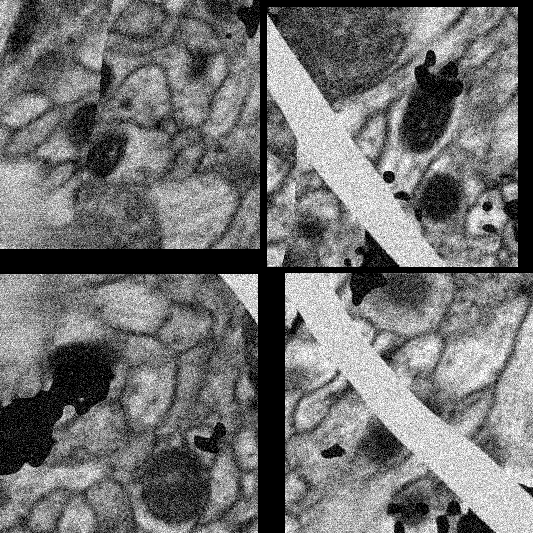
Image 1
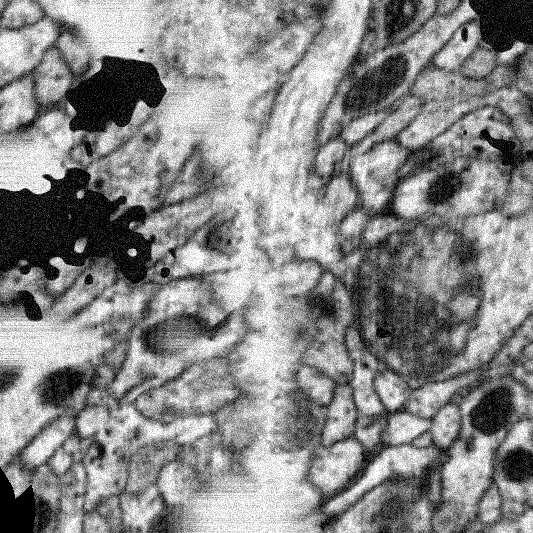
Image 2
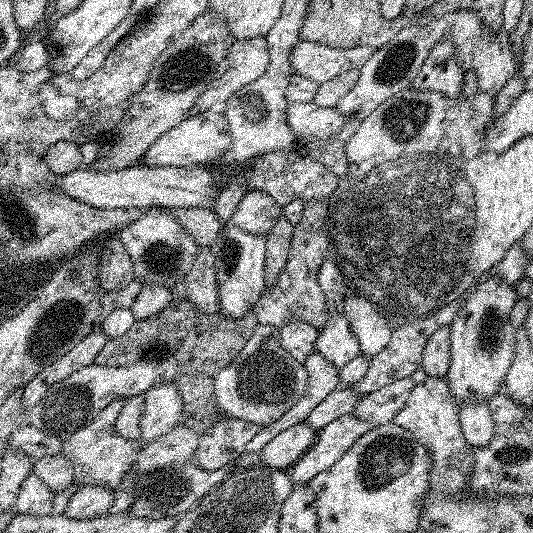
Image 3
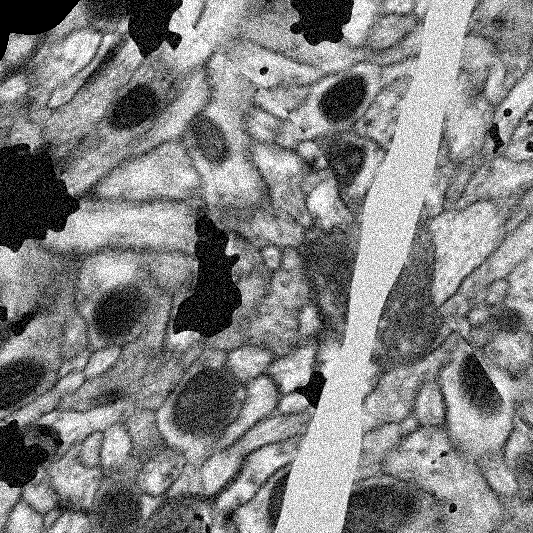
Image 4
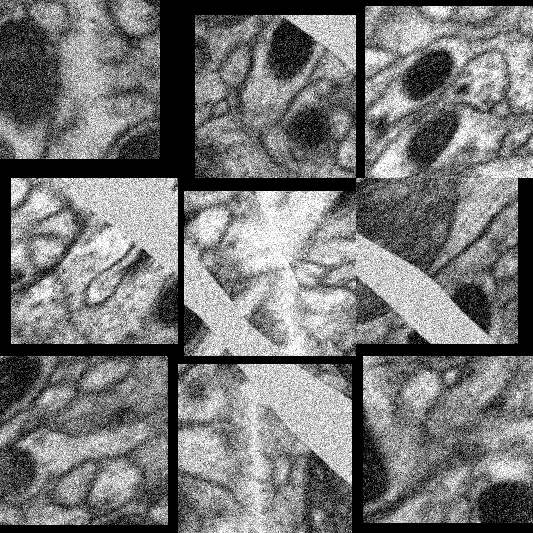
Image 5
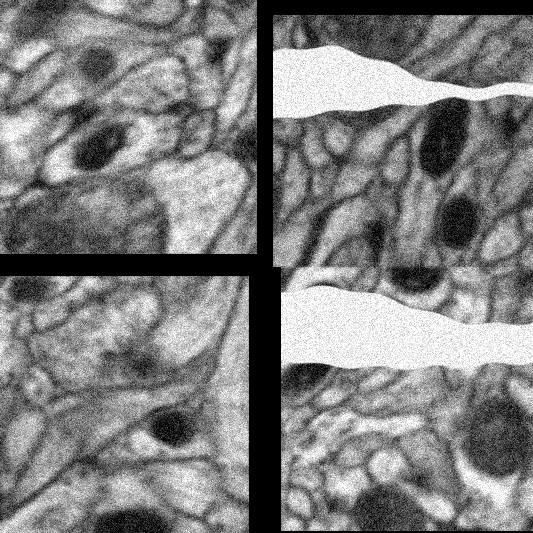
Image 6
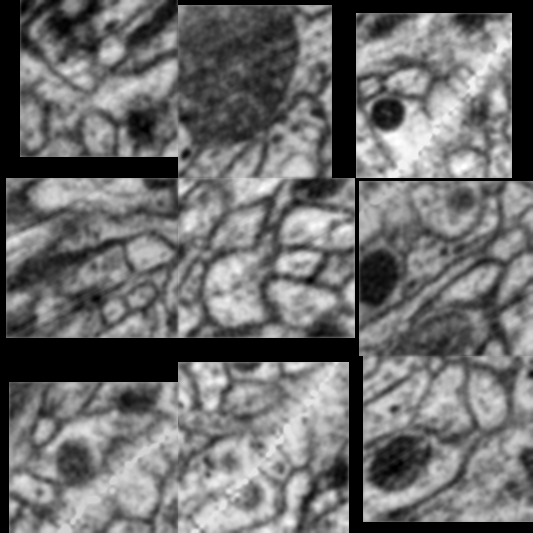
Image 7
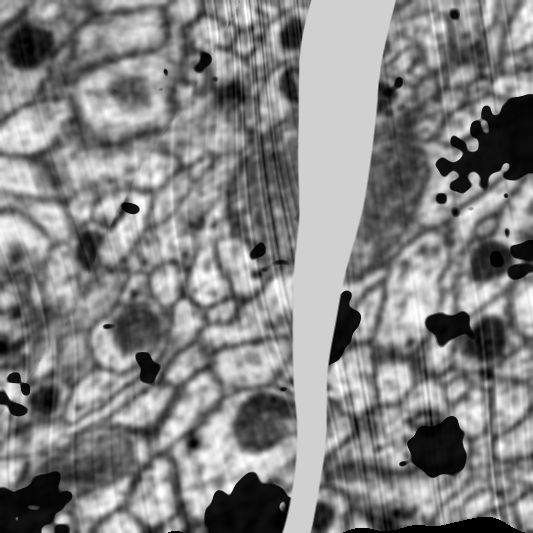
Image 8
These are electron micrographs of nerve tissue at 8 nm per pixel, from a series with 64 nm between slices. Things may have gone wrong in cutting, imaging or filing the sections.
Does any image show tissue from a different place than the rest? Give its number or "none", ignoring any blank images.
none

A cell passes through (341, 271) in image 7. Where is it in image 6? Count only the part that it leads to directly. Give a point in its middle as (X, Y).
(26, 88)

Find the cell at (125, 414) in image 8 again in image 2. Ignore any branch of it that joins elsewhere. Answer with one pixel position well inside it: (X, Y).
(333, 466)

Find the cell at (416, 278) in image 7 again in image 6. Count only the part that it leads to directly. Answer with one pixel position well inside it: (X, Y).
(438, 506)

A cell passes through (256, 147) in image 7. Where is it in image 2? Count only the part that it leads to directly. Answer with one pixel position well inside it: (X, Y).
(444, 427)

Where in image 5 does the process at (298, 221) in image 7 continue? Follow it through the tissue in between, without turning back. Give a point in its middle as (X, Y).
(338, 252)

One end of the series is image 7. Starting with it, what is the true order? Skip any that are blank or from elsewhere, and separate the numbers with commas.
7, 8, 3, 4, 5, 1, 6, 2

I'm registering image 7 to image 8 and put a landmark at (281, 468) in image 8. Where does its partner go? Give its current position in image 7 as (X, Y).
(408, 517)

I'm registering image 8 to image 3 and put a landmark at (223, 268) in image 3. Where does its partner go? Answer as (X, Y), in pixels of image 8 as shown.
(84, 267)

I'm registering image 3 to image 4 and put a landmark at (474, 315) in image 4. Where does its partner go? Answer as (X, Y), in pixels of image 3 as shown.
(522, 286)

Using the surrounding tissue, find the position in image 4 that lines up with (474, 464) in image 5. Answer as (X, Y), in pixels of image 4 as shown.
(79, 270)

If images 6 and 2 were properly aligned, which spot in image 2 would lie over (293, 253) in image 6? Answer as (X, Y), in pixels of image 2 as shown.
(336, 475)

